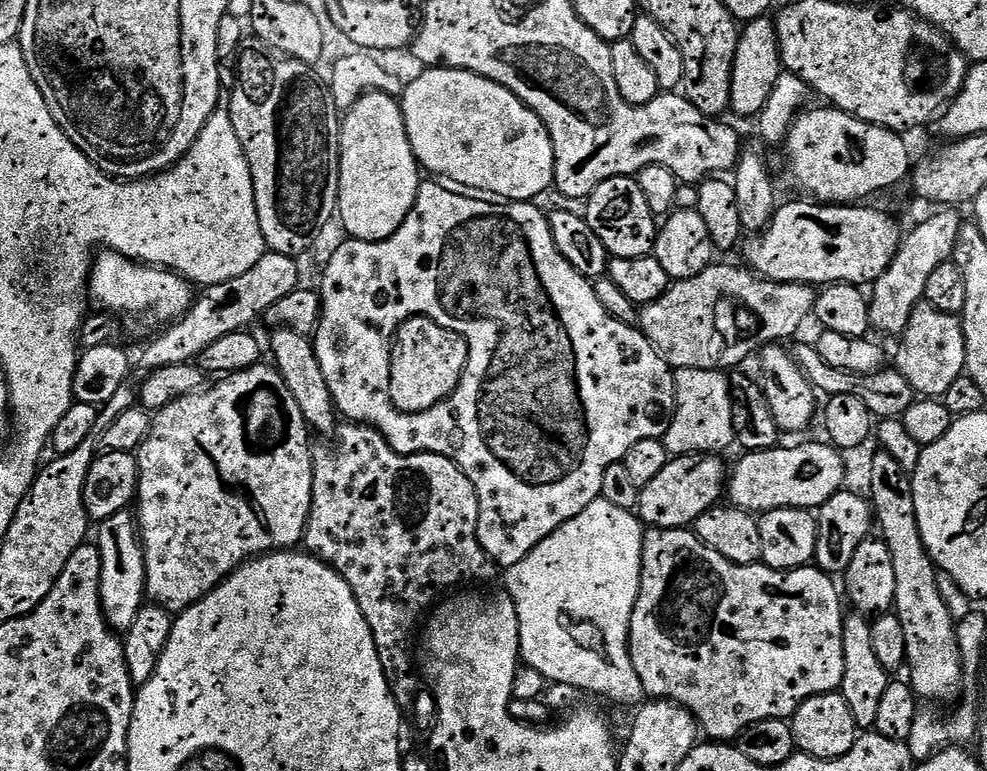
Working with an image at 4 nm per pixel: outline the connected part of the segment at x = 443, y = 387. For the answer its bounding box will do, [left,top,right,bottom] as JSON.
[388,316,463,414]

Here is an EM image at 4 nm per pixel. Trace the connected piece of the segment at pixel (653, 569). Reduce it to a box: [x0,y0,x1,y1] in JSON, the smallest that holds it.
[628,527,845,742]

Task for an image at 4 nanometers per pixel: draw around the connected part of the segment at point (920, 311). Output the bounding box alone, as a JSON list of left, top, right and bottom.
[895,302,966,398]

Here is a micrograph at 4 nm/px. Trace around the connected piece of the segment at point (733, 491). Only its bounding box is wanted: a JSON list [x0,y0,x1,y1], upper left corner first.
[726,442,846,514]

